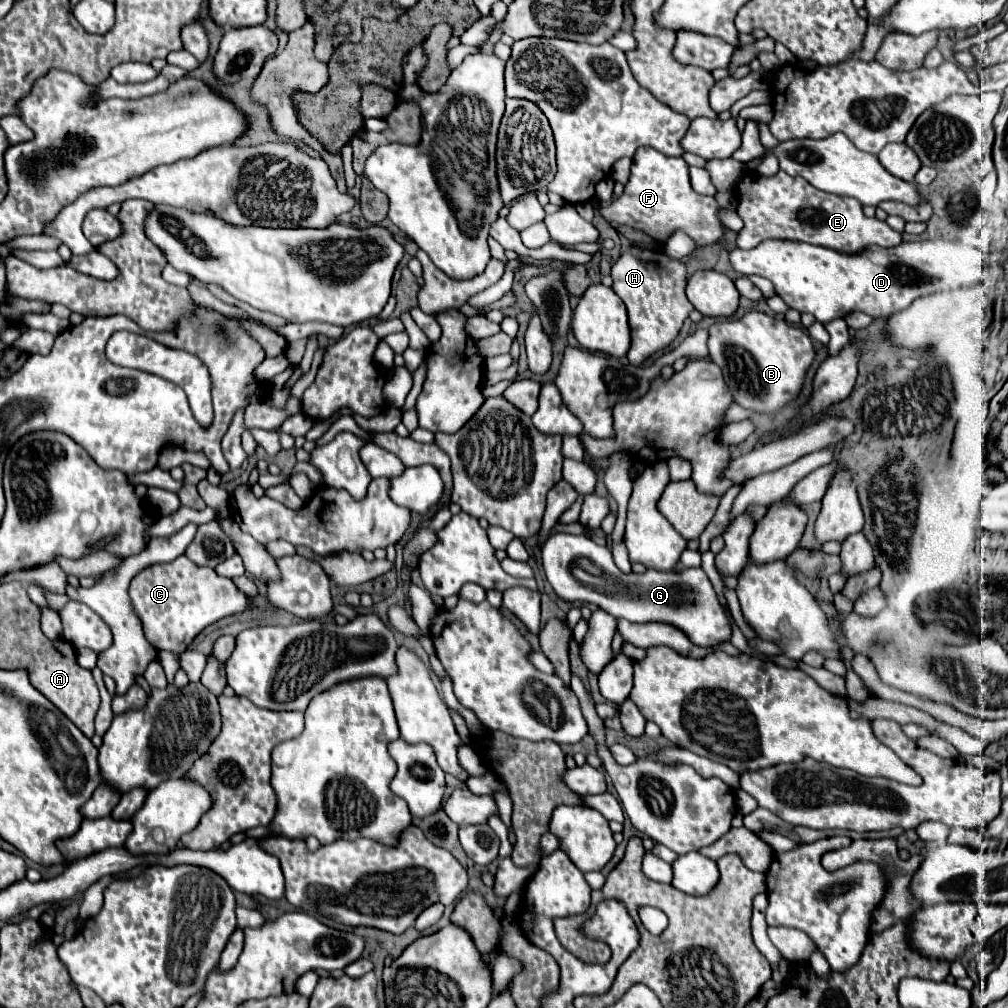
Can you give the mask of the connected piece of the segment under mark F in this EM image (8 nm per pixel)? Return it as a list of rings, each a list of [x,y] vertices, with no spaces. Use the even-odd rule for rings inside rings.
[[[639,147],[633,157],[631,177],[625,185],[625,193],[617,197],[611,205],[602,207],[598,200],[593,207],[605,217],[607,223],[619,223],[633,229],[639,229],[659,243],[665,243],[671,231],[685,231],[699,247],[711,245],[721,239],[723,225],[717,219],[717,201],[715,197],[699,195],[691,189],[689,183],[689,165],[681,157],[667,157],[653,147]]]

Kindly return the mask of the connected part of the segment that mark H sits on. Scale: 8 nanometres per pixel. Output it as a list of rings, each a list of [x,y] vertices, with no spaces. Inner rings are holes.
[[[633,245],[621,253],[611,269],[611,277],[613,291],[623,299],[629,313],[631,349],[627,359],[633,365],[641,365],[647,357],[665,349],[677,337],[683,321],[693,311],[693,305],[685,297],[687,267],[659,249],[641,249]]]

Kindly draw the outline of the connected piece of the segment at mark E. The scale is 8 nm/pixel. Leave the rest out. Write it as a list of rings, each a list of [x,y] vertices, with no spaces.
[[[785,171],[771,177],[745,175],[737,187],[737,193],[737,213],[745,223],[737,233],[737,245],[741,249],[753,249],[765,239],[797,239],[843,253],[859,253],[867,245],[895,247],[903,241],[901,233],[893,231],[885,221],[867,217],[857,199],[823,193],[811,187],[811,183],[803,177],[791,177]]]

